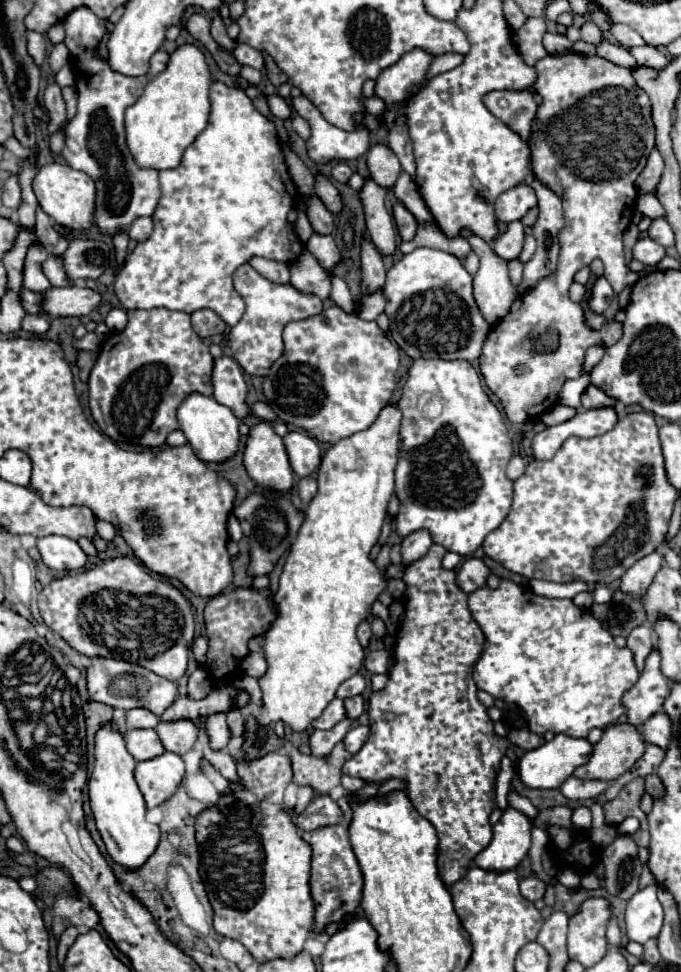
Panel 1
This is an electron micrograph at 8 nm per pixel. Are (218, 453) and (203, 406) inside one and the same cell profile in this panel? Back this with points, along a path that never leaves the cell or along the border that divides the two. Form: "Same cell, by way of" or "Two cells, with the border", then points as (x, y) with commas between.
Same cell, by way of (203, 431)

